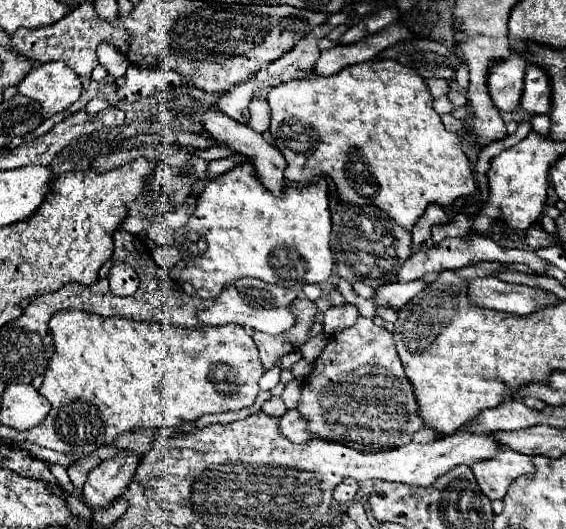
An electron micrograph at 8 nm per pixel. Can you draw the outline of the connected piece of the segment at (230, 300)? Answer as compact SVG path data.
M226 285L220 297L214 299L214 305L196 313L196 319L202 325L226 325L238 323L246 329L264 331L278 335L294 325L294 315L288 307L284 309L256 309L246 305L234 285Z

